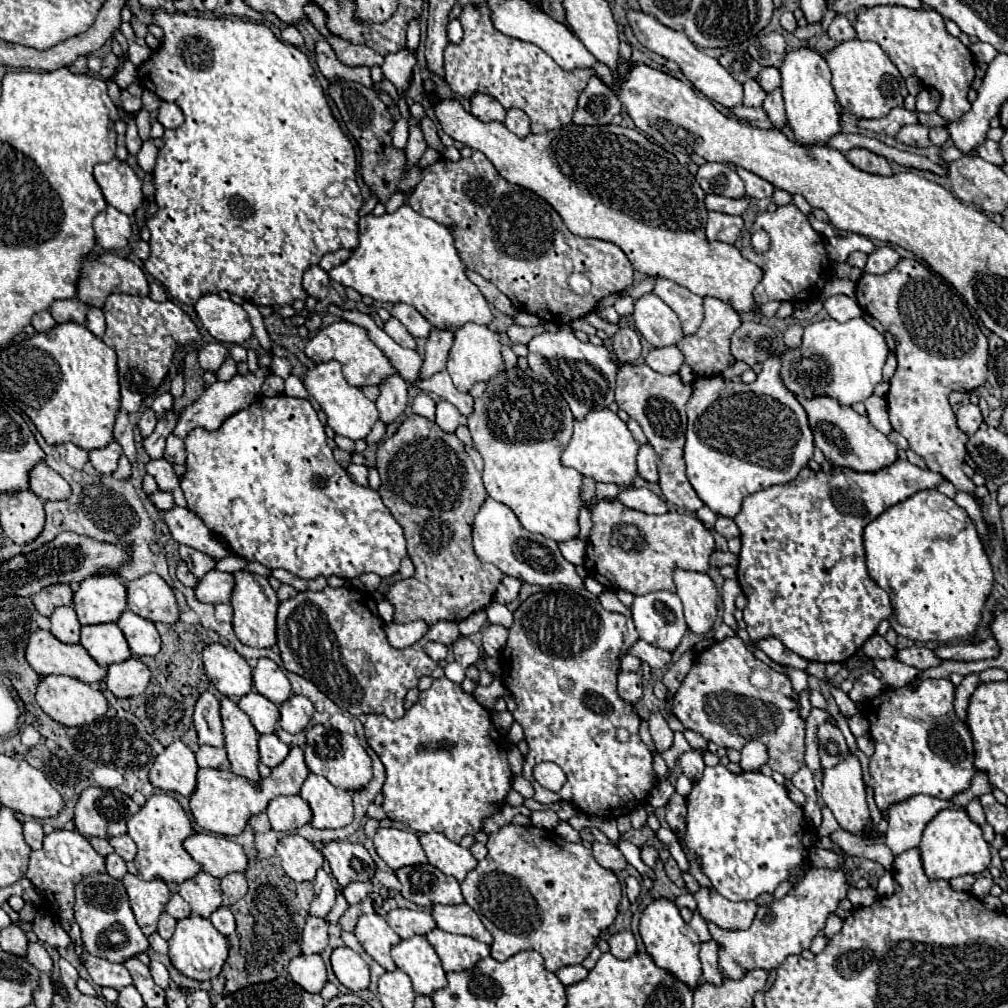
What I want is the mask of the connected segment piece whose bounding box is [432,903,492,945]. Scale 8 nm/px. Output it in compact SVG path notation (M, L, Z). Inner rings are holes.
M468 903L434 905L432 917L434 917L438 929L442 929L442 931L468 935L468 937L474 937L474 939L488 943L488 945L492 943L492 935L486 931L480 917L474 913L474 909Z

